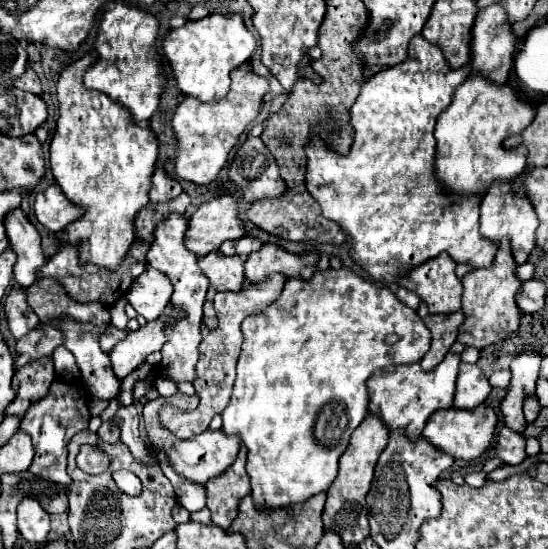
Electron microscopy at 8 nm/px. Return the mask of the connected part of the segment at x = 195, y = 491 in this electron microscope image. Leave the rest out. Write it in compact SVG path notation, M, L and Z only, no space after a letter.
M158 453L158 457L160 457L160 461L162 461L162 471L164 471L164 475L170 479L170 483L172 483L172 487L174 487L174 493L176 493L176 497L178 497L178 503L184 505L188 511L200 511L200 509L204 509L204 507L206 507L204 487L202 487L202 485L196 485L196 483L192 483L192 481L186 481L184 477L176 475L162 453Z

